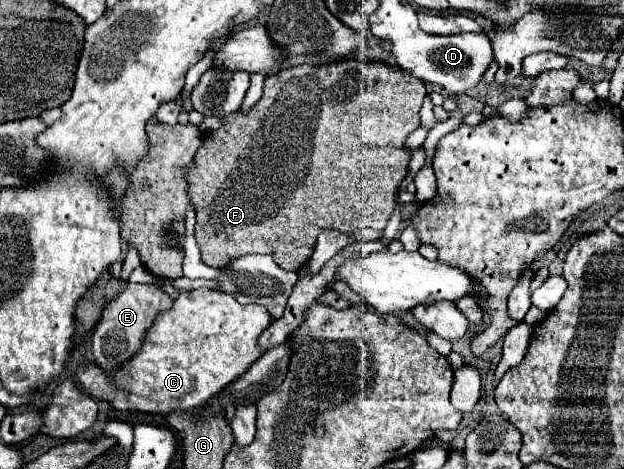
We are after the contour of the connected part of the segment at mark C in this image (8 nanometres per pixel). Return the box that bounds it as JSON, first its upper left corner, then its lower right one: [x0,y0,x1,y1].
[77,288,273,414]

